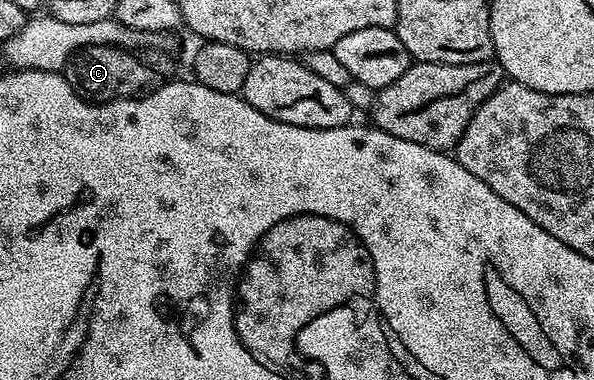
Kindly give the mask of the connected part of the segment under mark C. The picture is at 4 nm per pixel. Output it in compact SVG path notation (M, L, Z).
M84 46L68 57L63 75L76 94L98 102L112 102L116 98L138 98L161 85L162 78L156 67L135 58L133 51L118 46Z

